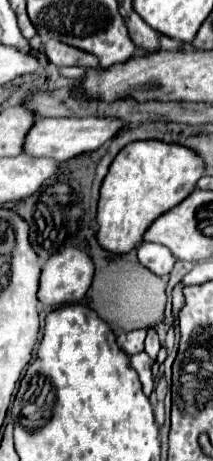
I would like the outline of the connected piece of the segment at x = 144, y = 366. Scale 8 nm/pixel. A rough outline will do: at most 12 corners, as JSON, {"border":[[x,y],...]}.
{"border":[[145,352],[129,358],[131,368],[139,374],[143,394],[153,390],[153,360]]}

